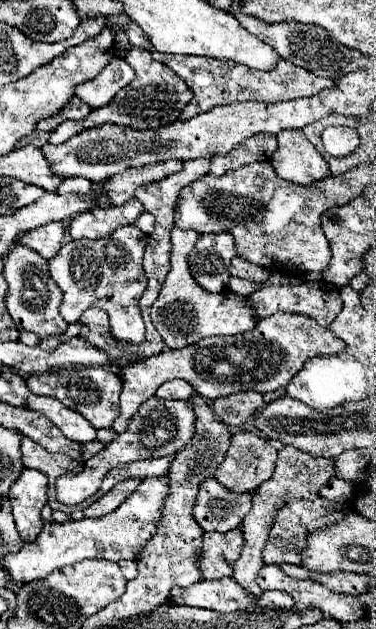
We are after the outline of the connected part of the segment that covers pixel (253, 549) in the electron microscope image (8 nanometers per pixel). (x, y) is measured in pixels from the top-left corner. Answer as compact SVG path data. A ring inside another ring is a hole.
M285 446L281 452L279 452L279 458L277 458L277 464L275 464L275 474L271 476L269 482L263 482L255 494L253 494L253 508L249 510L249 514L245 516L243 524L241 524L241 530L245 534L245 546L243 546L243 552L239 556L239 560L235 562L233 568L233 578L245 588L249 590L249 594L253 596L259 596L261 594L261 588L255 584L255 578L257 578L257 570L263 568L263 560L261 560L261 550L265 548L265 542L269 538L269 530L273 526L273 516L275 516L275 510L277 510L277 504L281 500L289 502L293 498L317 498L317 492L319 488L329 482L331 478L335 476L335 462L333 460L327 460L327 458L313 458L293 446Z

